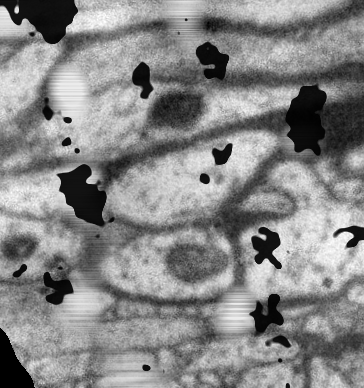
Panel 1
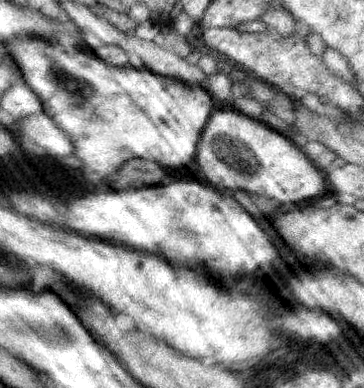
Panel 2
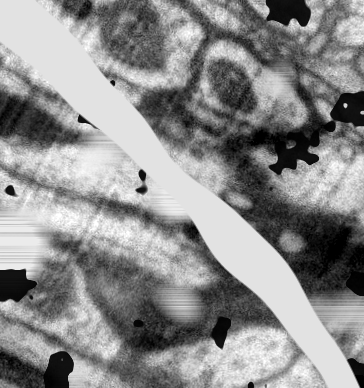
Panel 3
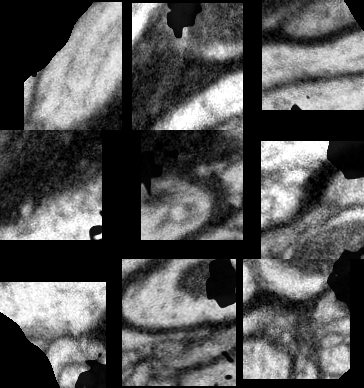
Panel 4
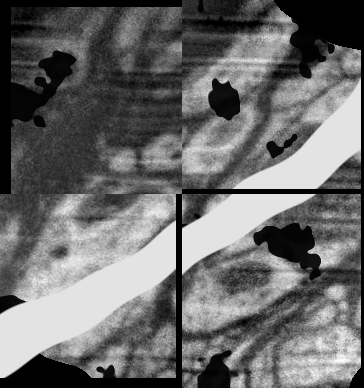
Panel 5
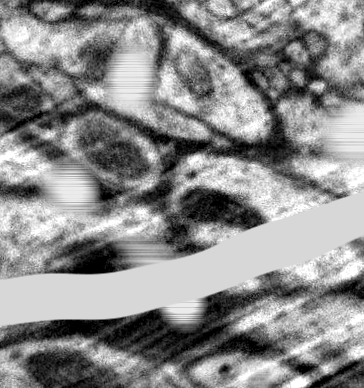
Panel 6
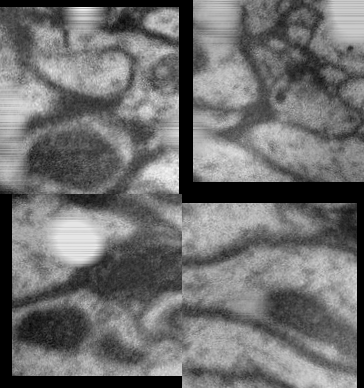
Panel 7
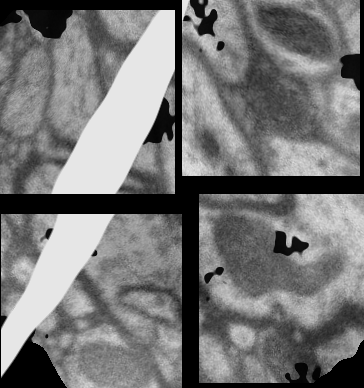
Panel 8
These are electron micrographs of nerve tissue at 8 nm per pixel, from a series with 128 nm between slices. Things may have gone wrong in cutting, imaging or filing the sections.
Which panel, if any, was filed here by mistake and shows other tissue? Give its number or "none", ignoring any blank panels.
none

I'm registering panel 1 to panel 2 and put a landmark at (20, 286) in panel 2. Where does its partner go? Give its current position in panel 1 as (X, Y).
(317, 39)

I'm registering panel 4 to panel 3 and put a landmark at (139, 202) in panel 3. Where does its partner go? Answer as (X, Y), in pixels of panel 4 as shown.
(225, 131)

